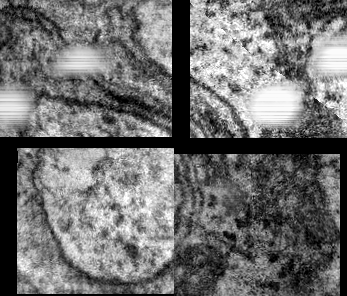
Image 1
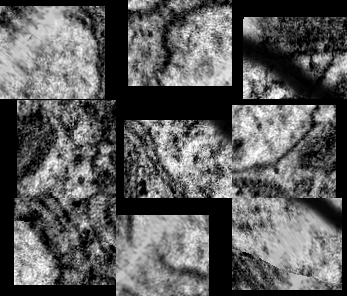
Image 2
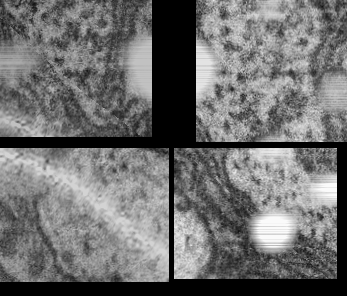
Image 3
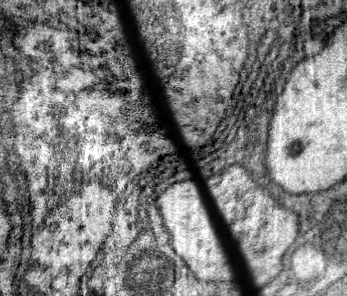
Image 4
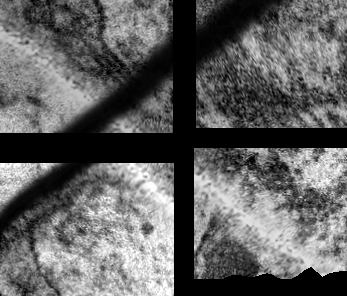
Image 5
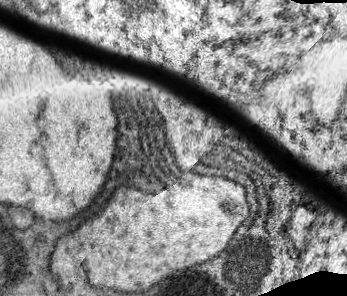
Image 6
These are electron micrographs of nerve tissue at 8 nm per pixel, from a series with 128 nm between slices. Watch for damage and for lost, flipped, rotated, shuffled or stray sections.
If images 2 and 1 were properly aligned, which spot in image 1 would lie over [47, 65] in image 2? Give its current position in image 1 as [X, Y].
[164, 198]

